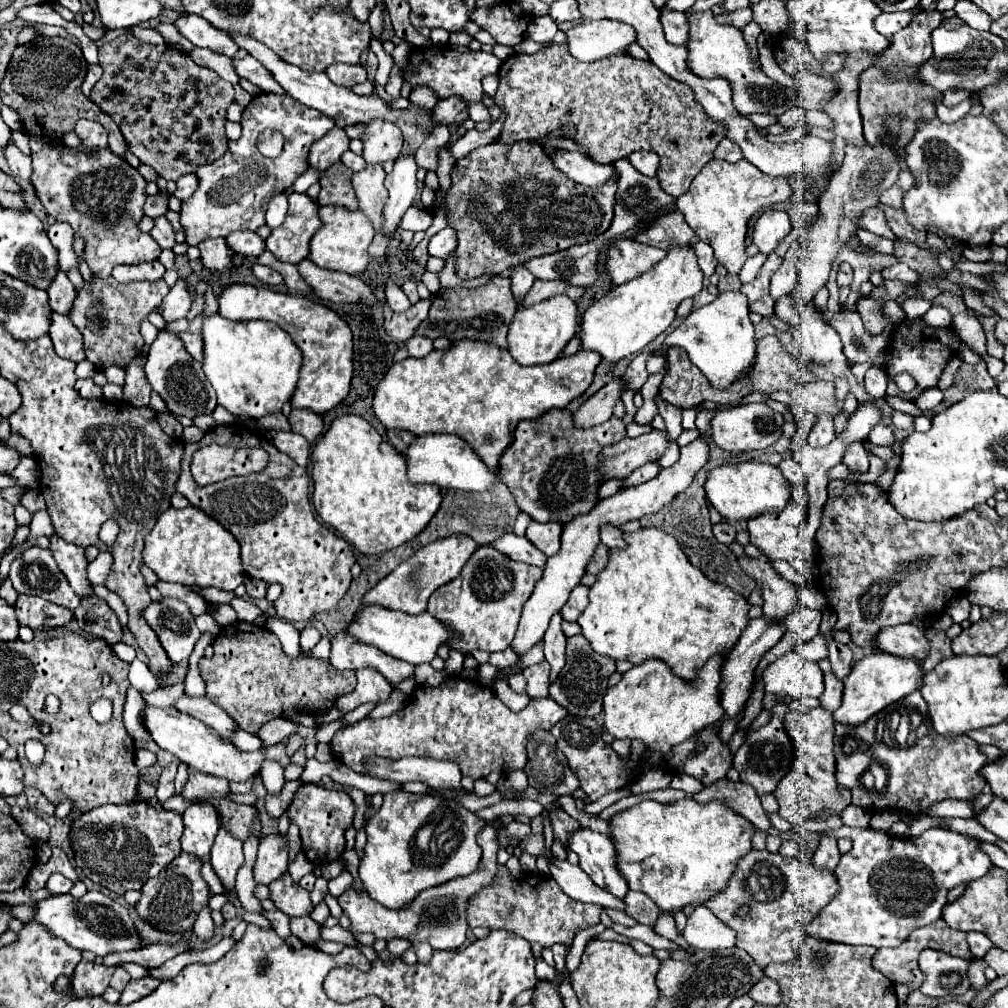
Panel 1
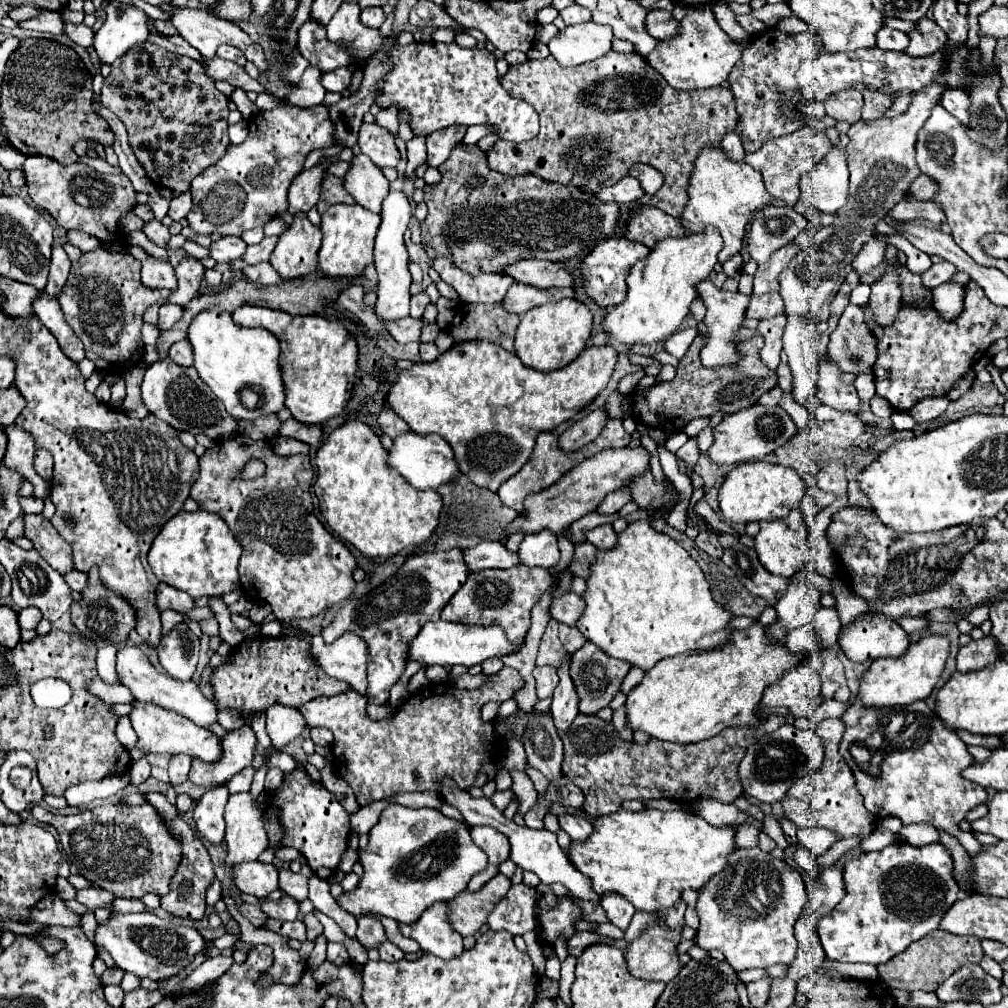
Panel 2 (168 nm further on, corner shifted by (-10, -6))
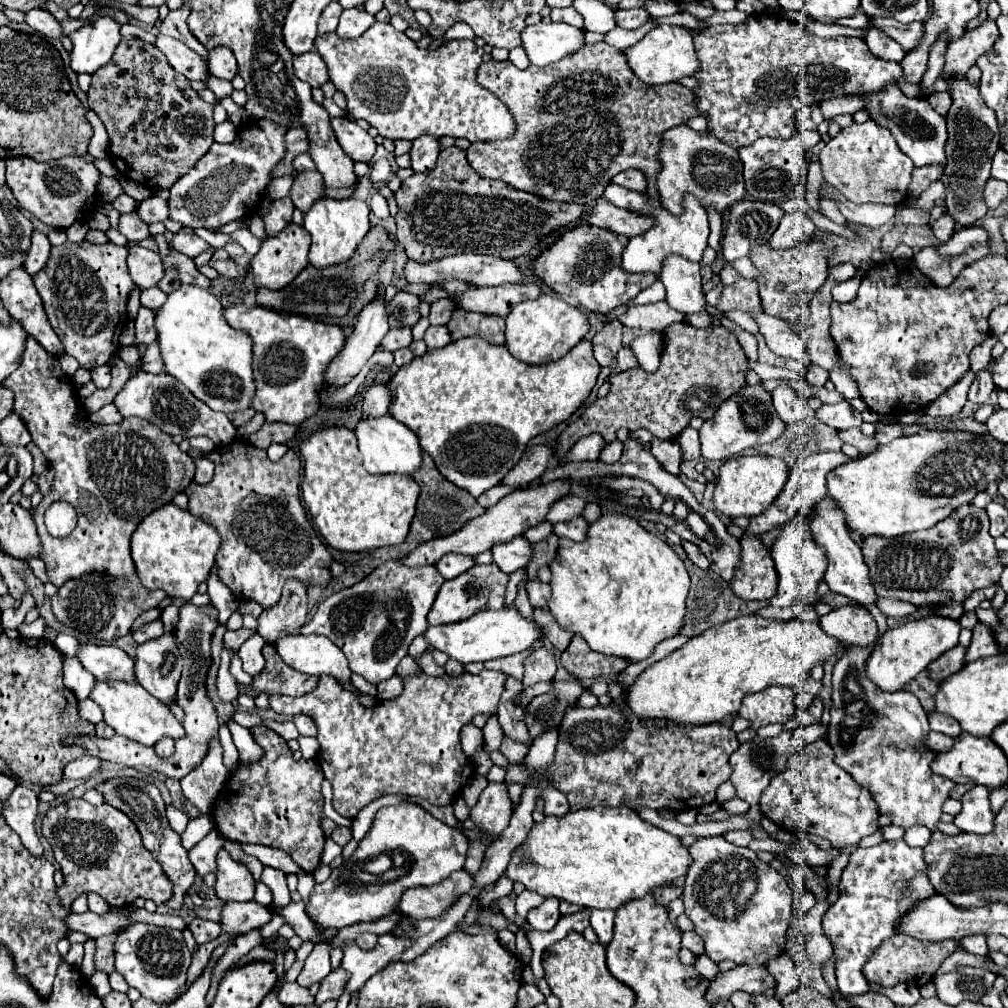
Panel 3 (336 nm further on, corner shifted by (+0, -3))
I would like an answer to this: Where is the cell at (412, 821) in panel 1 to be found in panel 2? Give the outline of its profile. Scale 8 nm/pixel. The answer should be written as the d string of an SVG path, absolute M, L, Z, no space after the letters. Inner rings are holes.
M390 805L382 811L380 821L368 833L368 845L360 851L360 863L364 867L364 877L360 879L358 887L350 893L342 893L338 905L352 915L366 915L378 913L392 917L400 923L414 923L424 909L428 909L436 901L448 901L462 893L468 881L486 869L488 855L476 847L470 837L470 829L456 819L444 817L438 809L412 809L404 805Z

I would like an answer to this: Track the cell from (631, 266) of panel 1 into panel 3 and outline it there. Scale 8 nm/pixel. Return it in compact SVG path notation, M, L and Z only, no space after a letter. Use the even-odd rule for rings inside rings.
M580 224L576 228L566 230L550 248L546 248L530 264L530 270L554 292L574 300L584 310L608 314L614 308L628 304L644 288L648 288L657 280L652 273L622 272L622 250L626 244L626 236L590 224Z

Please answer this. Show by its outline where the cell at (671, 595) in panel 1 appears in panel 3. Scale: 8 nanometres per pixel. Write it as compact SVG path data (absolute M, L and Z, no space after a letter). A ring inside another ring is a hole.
M602 514L590 524L584 542L560 538L558 554L550 564L552 596L548 610L564 630L580 634L594 652L638 662L648 658L656 644L678 634L684 622L690 578L678 554L656 534L646 532L634 518Z

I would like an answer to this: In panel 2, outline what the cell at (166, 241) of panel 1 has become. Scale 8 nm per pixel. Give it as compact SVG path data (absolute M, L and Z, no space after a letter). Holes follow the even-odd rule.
M150 221L150 223L146 223L144 225L144 229L142 229L144 233L146 233L146 237L154 243L154 245L158 245L158 247L166 247L168 245L168 241L170 241L170 231L168 231L168 227L164 225L164 223L160 223L160 221Z

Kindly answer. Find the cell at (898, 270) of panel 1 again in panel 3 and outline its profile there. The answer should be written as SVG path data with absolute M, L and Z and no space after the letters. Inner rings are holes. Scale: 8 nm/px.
M982 226L962 228L946 244L938 246L938 253L942 258L955 257L958 254L962 254L968 246L972 246L976 242L986 242L986 240L988 240L988 232Z

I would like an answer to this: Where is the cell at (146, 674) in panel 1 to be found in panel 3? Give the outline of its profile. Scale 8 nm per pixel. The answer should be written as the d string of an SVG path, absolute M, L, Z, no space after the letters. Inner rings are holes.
M58 634L54 640L54 648L62 650L62 654L76 654L80 642L70 634Z

